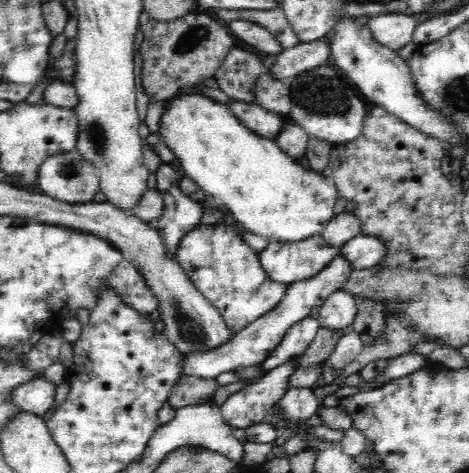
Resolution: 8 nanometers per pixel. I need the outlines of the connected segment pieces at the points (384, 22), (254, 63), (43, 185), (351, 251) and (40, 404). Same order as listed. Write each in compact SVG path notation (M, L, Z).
M398 13L369 18L366 25L371 30L375 42L397 52L412 41L417 22L411 16Z
M236 48L226 56L214 79L224 94L238 102L255 102L255 82L265 72L262 56L247 48Z
M76 150L48 156L36 170L40 192L70 204L87 203L99 191L100 171Z
M360 234L339 247L339 253L353 270L370 270L380 263L386 250L378 237Z
M43 376L36 377L33 381L26 382L25 385L18 386L13 390L13 403L20 411L43 417L54 404L56 388L56 385L50 383Z

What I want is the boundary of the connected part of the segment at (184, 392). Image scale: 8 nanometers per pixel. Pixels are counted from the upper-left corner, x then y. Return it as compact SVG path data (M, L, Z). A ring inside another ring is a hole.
M196 376L182 377L177 385L170 390L168 400L166 402L172 408L182 408L188 404L196 404L202 400L208 400L215 396L219 384L216 379L202 379Z

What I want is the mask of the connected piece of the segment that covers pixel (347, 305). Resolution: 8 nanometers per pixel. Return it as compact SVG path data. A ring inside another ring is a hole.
M344 290L328 296L321 305L319 322L321 328L349 331L357 316L357 299Z

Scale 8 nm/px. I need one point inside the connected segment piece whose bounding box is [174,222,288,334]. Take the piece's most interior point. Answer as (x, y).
(214, 257)

